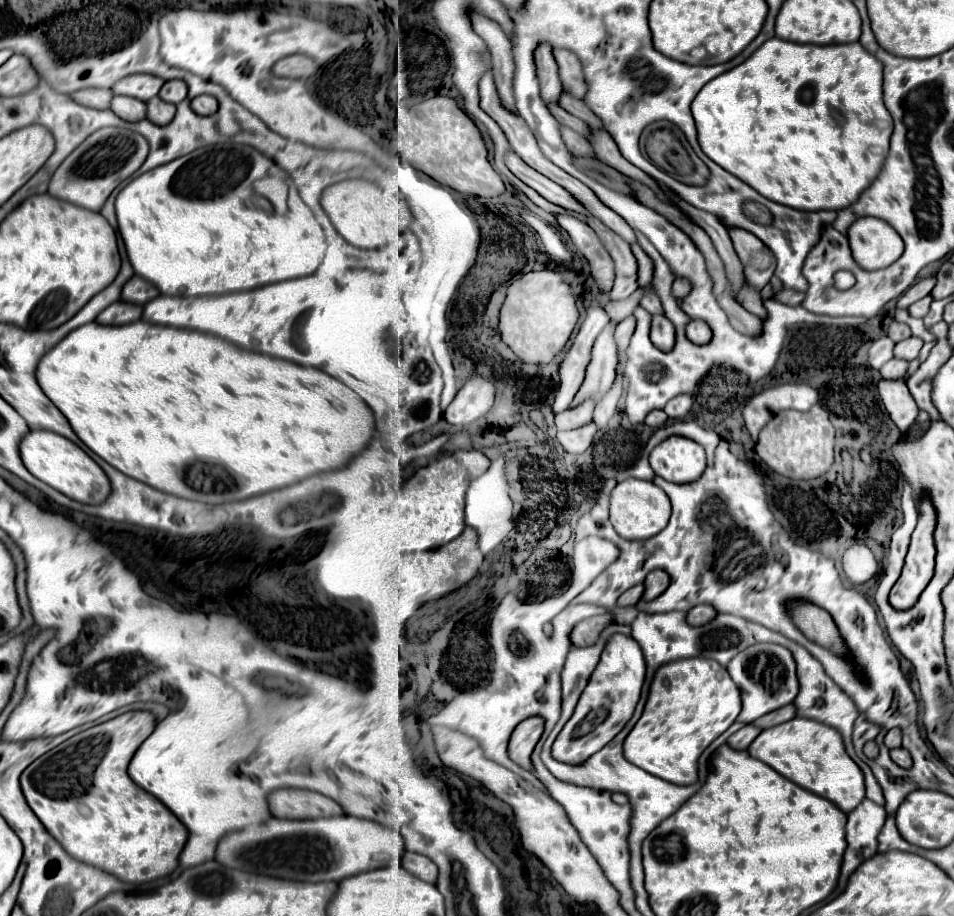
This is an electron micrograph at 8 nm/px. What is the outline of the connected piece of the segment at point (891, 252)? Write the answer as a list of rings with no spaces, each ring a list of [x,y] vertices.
[[[858,218],[848,230],[848,242],[854,262],[864,270],[882,270],[904,252],[898,232],[878,218]]]

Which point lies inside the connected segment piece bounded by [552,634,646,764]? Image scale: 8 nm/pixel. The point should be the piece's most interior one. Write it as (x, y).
(607, 703)

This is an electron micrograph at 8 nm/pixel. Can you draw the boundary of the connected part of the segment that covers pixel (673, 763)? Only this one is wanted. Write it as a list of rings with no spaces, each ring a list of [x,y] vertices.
[[[686,658],[662,664],[654,674],[644,712],[624,740],[624,756],[662,780],[694,784],[700,754],[736,720],[740,706],[740,690],[718,662]]]

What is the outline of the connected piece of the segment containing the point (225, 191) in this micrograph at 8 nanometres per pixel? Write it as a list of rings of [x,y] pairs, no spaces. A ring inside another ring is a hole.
[[[224,142],[194,150],[134,178],[116,198],[118,230],[124,238],[134,272],[152,282],[162,294],[170,296],[228,294],[314,274],[326,254],[326,236],[316,216],[298,196],[294,184],[288,180],[290,196],[286,214],[246,206],[250,184],[266,176],[272,164],[270,158],[250,146]]]

